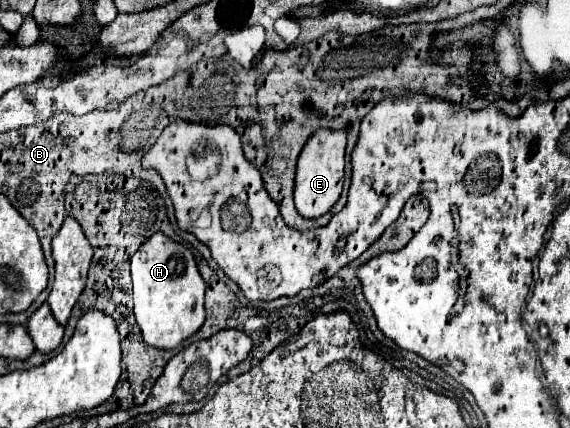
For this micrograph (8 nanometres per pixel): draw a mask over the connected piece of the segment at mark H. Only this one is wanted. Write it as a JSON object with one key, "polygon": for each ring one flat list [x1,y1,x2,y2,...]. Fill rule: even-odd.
{"polygon":[[154,233,132,255,134,281,134,315,142,337,158,349,174,349,192,337,204,323,204,291,206,283,198,273,194,255,164,233]]}

